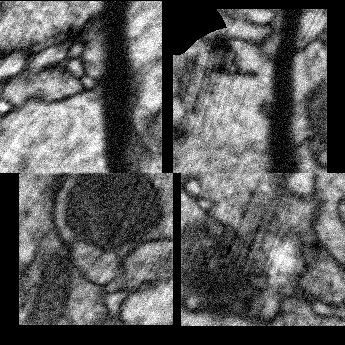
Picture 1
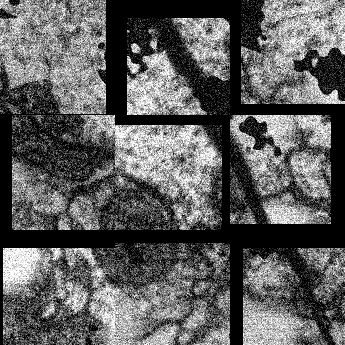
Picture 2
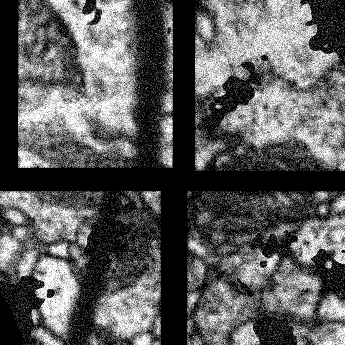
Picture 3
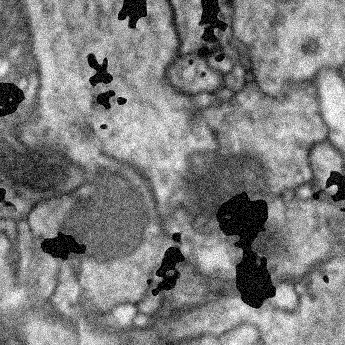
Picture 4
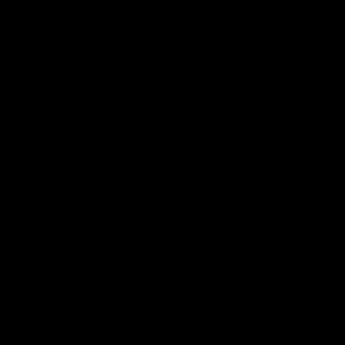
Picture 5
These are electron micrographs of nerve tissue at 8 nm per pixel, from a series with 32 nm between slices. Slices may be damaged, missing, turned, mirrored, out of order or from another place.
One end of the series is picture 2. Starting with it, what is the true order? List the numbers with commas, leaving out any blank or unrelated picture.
2, 4, 1, 3

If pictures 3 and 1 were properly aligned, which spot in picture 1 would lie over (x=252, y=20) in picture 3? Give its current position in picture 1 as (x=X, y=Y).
(x=258, y=156)

